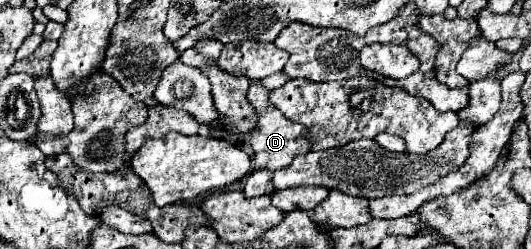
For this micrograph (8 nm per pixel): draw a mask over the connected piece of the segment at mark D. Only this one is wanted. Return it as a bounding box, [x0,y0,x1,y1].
[242,81,310,197]

